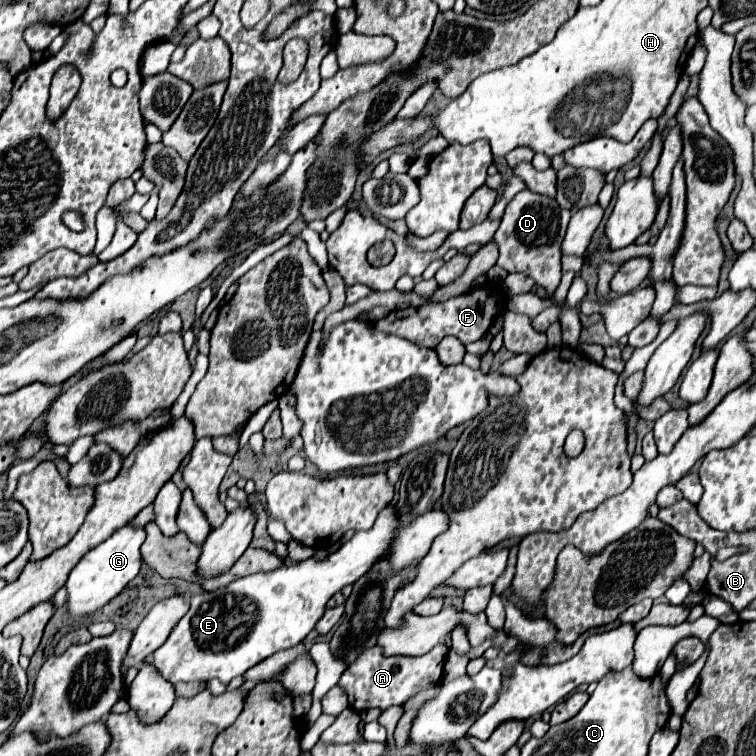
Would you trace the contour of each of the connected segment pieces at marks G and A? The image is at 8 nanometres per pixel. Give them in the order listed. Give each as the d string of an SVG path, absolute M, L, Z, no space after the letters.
M130 524L118 528L110 538L106 538L102 544L86 552L80 562L70 572L70 578L66 582L68 588L68 610L72 616L84 616L90 612L100 610L104 604L108 604L112 598L116 598L130 580L134 580L140 572L142 556L140 546L146 540L144 528L134 528Z
M440 642L436 648L432 648L424 656L382 656L380 648L368 648L366 652L358 654L358 658L348 666L348 670L340 678L340 688L346 690L350 708L356 712L368 710L368 708L390 708L390 706L402 706L414 692L420 692L424 688L432 688L440 682L442 670L444 670L444 658L448 654L448 646Z

